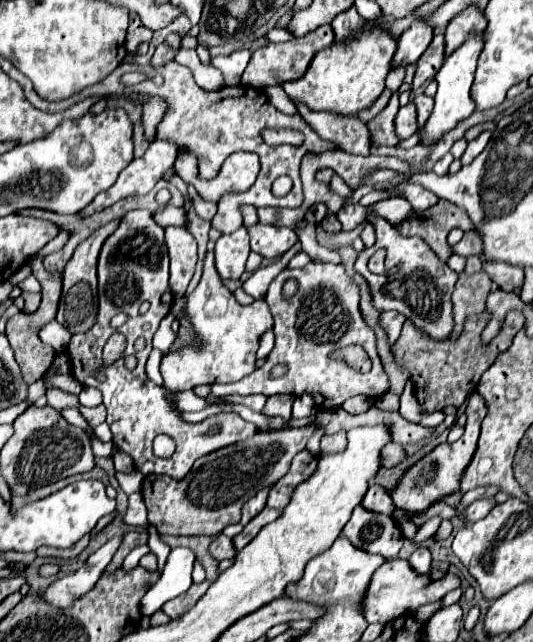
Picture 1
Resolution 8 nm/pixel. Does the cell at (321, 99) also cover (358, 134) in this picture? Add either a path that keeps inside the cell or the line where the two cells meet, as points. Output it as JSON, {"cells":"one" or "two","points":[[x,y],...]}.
{"cells":"two","points":[[294,100],[303,103],[306,107],[308,107],[308,109],[310,109],[310,111],[335,113],[336,115],[343,116],[358,116]]}

